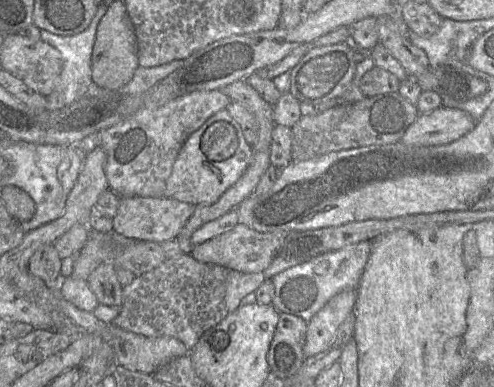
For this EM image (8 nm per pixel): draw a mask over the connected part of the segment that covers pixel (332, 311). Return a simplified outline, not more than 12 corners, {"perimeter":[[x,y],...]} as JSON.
{"perimeter":[[356,291],[333,296],[307,324],[304,356],[334,343]]}

